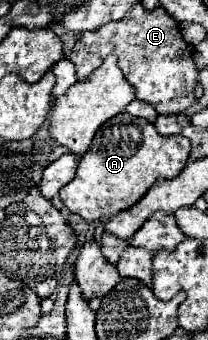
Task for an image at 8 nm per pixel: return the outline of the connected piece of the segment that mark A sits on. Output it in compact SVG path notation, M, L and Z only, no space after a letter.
M119 113L97 129L89 151L79 159L73 181L61 187L59 197L71 213L85 221L107 219L137 203L157 179L177 177L189 159L189 151L191 143L187 137L161 137L147 119Z

